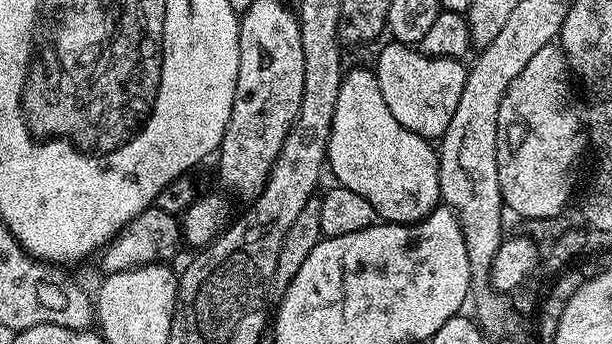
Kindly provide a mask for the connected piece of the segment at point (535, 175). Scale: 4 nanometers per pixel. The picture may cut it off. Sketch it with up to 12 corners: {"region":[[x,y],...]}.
{"region":[[538,49],[498,109],[498,185],[552,219],[586,147],[568,59]]}

